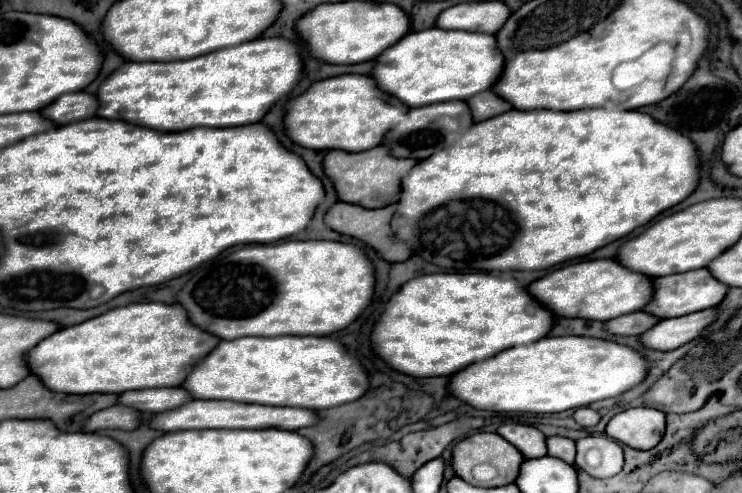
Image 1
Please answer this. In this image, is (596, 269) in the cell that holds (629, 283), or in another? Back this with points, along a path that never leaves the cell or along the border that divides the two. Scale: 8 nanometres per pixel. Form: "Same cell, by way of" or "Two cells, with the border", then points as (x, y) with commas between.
Same cell, by way of (614, 267)

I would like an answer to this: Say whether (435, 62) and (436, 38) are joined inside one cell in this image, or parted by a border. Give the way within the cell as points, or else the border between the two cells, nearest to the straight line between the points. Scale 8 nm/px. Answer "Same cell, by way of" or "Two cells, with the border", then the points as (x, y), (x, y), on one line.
Same cell, by way of (441, 55)

